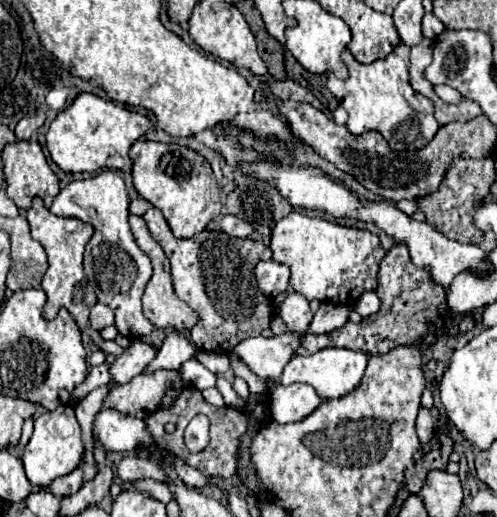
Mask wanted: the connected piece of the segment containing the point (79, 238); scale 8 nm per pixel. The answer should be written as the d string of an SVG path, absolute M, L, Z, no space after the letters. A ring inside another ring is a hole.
M34 199L32 201L32 207L26 211L26 219L30 223L30 231L32 231L32 237L36 241L42 243L42 247L46 249L48 253L48 267L50 271L46 271L44 279L42 279L42 289L46 291L48 295L48 301L44 305L44 319L52 321L60 307L66 307L70 311L70 315L76 319L78 327L82 331L86 331L92 341L104 351L104 353L112 353L112 355L122 355L124 349L116 343L116 341L104 341L100 337L98 331L94 331L90 327L90 321L88 321L88 315L90 315L90 309L96 305L96 293L90 289L88 285L88 279L86 279L86 273L84 273L84 267L82 267L82 259L84 259L84 247L86 243L90 241L90 237L94 235L94 227L90 223L84 223L80 219L64 219L64 217L56 217L52 215L42 199Z

